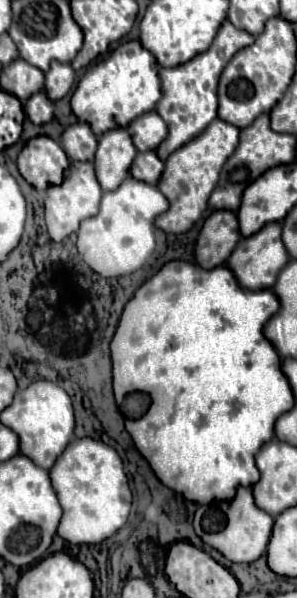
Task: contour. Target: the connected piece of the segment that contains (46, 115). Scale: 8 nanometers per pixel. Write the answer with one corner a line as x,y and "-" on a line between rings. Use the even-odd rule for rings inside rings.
44,92
34,94
26,102
24,110
26,110
26,116
30,118
30,122
34,122
34,124
46,124
54,118
54,104
46,98

